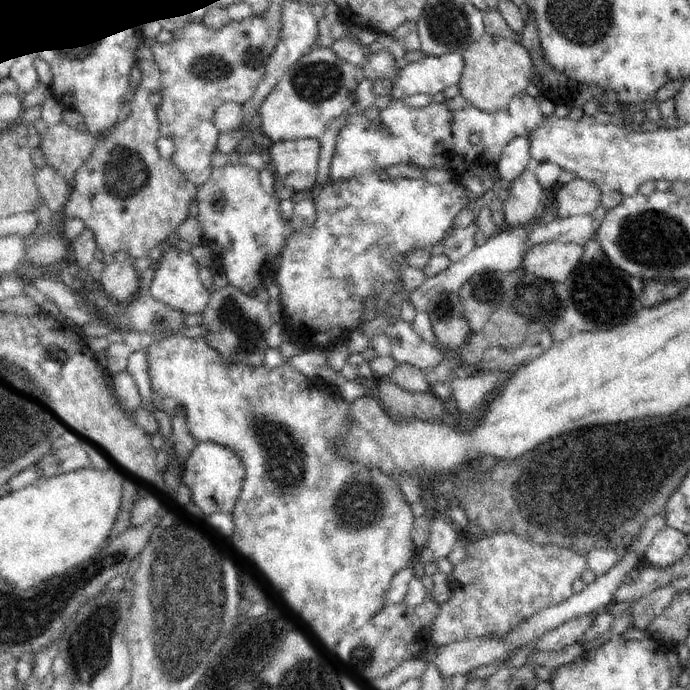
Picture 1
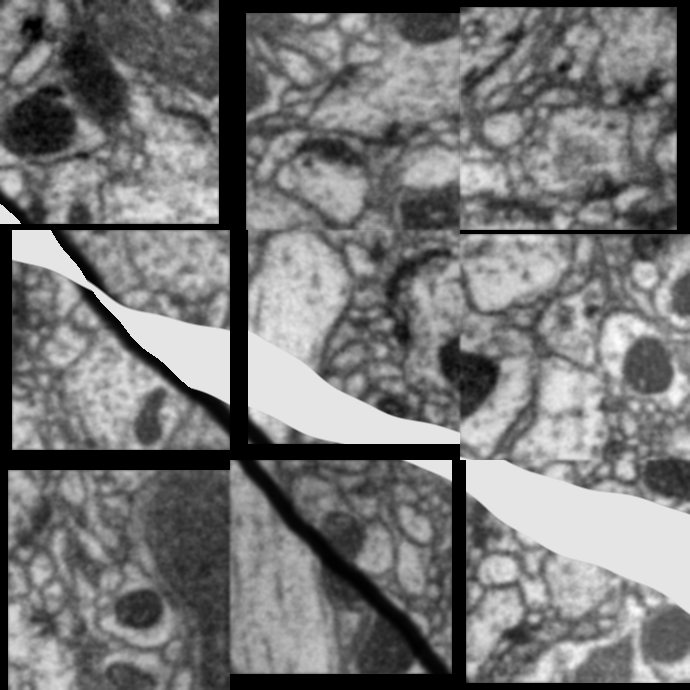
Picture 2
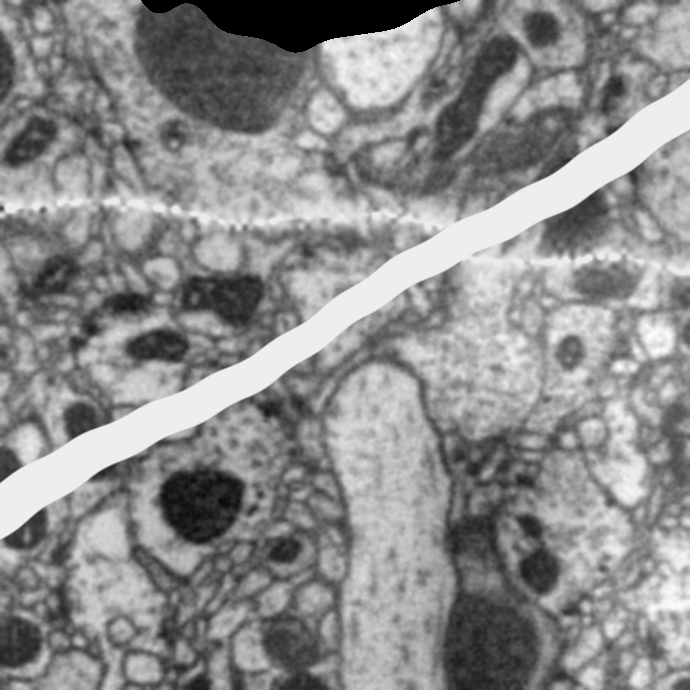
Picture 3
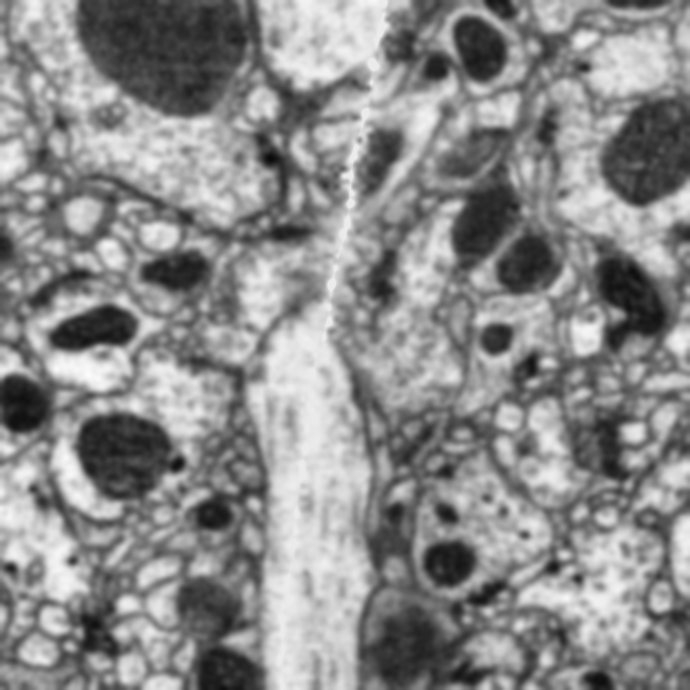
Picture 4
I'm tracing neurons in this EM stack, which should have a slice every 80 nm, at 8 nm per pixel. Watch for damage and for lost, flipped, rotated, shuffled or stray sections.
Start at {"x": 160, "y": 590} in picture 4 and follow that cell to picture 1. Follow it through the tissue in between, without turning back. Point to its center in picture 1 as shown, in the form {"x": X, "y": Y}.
{"x": 554, "y": 260}

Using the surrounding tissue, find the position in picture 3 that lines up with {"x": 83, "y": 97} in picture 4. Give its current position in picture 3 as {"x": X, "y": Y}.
{"x": 145, "y": 116}

